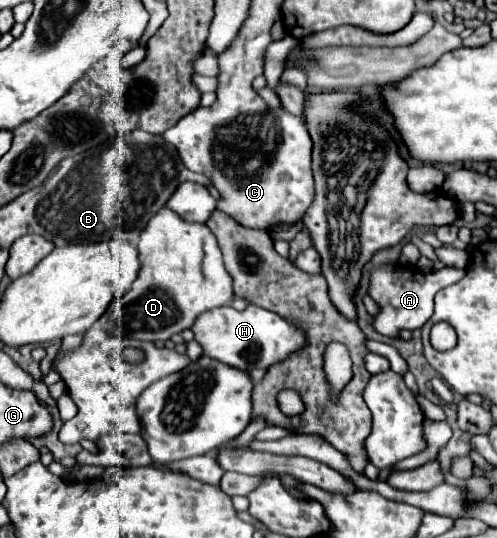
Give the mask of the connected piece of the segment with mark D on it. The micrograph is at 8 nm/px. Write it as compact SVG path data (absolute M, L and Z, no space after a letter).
M164 205L142 231L136 249L142 267L124 297L112 301L108 333L140 341L166 341L190 329L200 313L230 305L234 299L232 277L222 263L214 233L206 225L186 221Z

